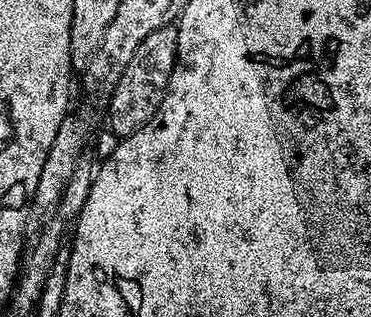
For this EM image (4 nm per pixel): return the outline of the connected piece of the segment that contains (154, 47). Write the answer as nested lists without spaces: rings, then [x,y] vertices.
[[[174,25],[162,26],[157,28],[157,32],[149,32],[149,36],[141,40],[137,53],[133,60],[129,60],[125,72],[121,72],[121,80],[117,80],[114,92],[109,95],[111,107],[107,110],[111,117],[109,128],[120,138],[127,138],[137,132],[146,122],[153,120],[153,116],[159,111],[177,60],[178,36],[179,31]]]

